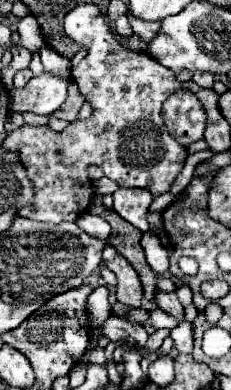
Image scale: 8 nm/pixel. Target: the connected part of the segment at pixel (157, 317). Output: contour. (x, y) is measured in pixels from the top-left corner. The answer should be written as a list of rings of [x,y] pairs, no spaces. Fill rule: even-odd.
[[[158,308],[150,312],[148,322],[150,322],[154,328],[168,328],[168,330],[172,330],[174,326],[178,326],[178,320],[174,320],[172,316],[164,314],[164,312],[162,312],[162,310],[158,310]]]

